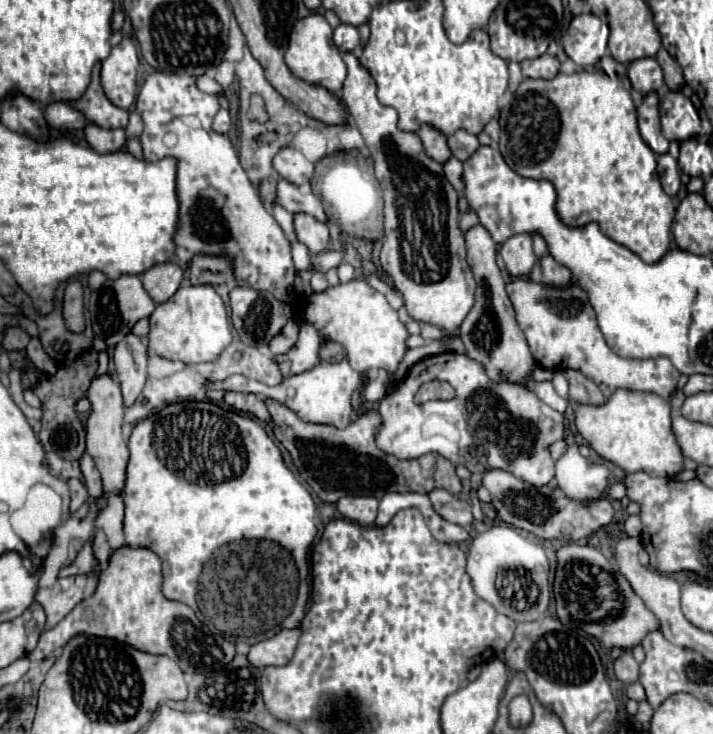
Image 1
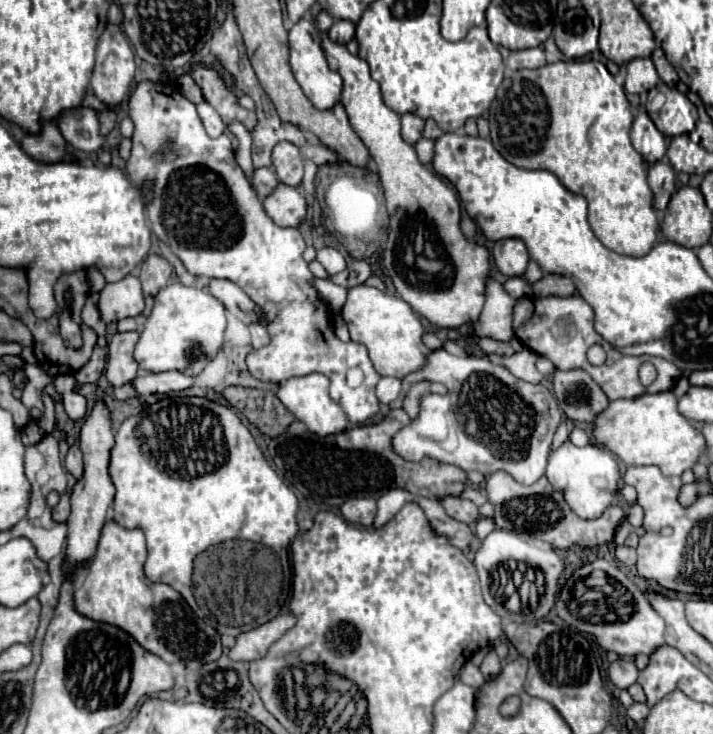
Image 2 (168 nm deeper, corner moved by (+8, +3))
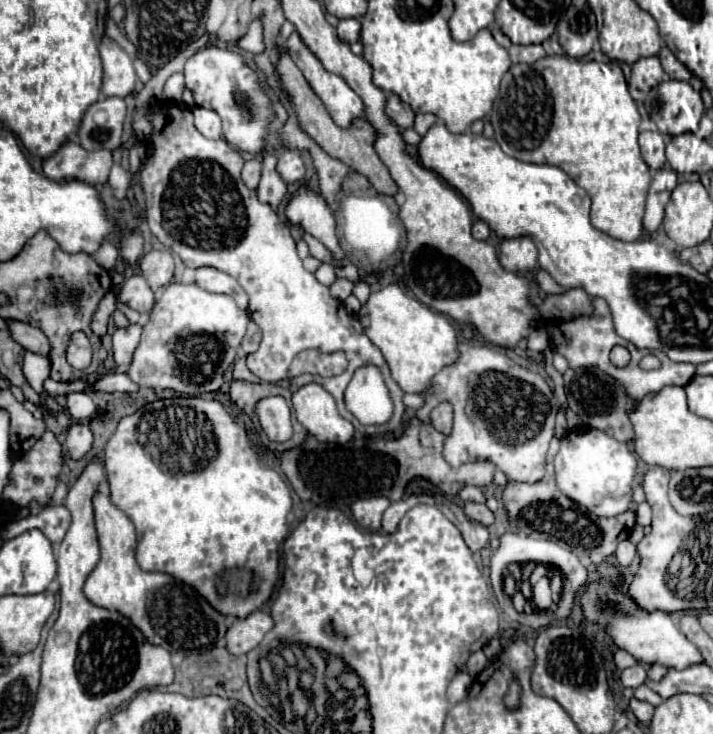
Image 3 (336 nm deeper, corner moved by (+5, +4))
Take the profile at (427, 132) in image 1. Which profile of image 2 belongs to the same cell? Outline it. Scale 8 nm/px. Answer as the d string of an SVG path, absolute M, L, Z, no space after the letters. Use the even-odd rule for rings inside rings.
M402 114L402 138L408 144L416 144L418 138L422 138L422 128L424 128L424 120L414 116L414 114Z

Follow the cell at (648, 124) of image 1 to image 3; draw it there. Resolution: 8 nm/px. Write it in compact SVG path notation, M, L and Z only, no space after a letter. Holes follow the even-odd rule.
M641 131L639 147L645 163L651 169L661 169L665 165L665 141L659 131Z

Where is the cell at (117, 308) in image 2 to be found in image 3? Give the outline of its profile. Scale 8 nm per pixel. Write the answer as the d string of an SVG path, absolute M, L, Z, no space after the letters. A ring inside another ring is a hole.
M131 275L123 283L123 287L117 295L117 301L129 305L135 311L149 311L155 303L155 295L141 275Z

